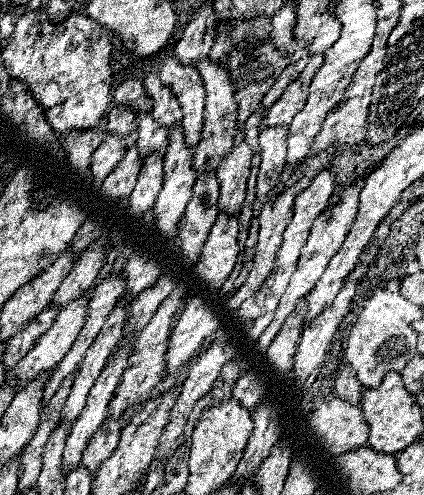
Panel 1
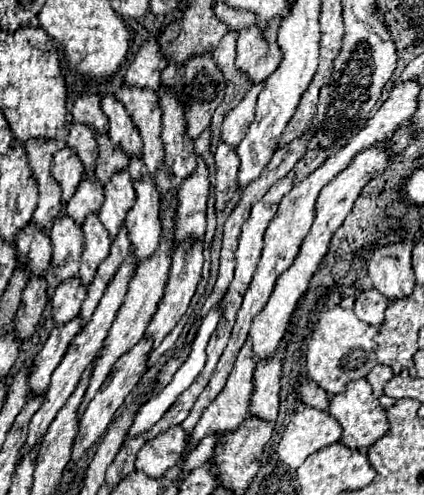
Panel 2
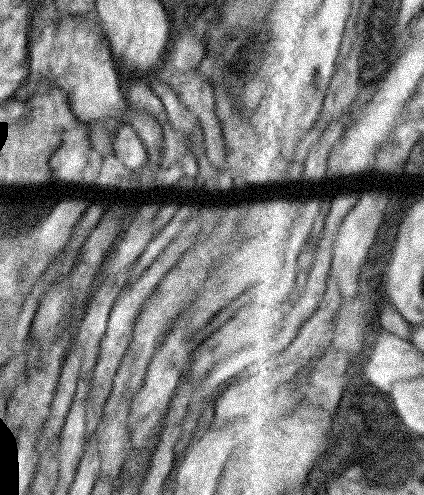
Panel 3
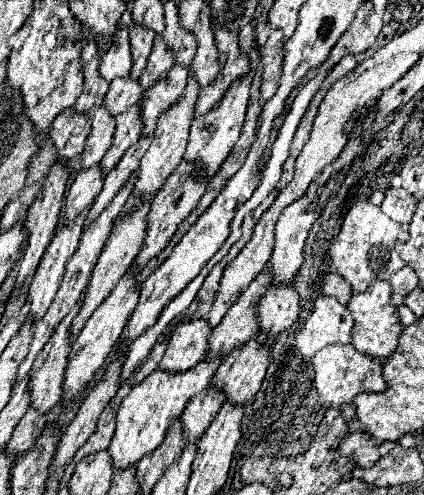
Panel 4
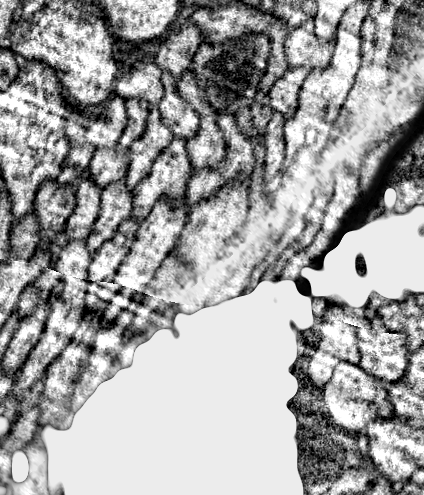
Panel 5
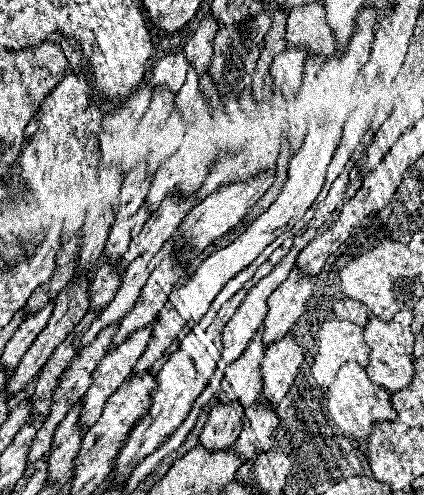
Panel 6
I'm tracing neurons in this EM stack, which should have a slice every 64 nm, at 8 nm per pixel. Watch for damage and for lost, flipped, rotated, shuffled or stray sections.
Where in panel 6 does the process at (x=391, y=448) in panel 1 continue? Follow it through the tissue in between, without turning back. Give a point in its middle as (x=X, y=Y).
(x=392, y=344)

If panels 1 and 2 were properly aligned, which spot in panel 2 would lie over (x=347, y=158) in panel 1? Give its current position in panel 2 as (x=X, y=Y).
(x=296, y=172)

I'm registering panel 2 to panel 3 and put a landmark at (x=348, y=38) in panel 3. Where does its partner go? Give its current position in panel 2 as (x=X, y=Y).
(x=310, y=99)

